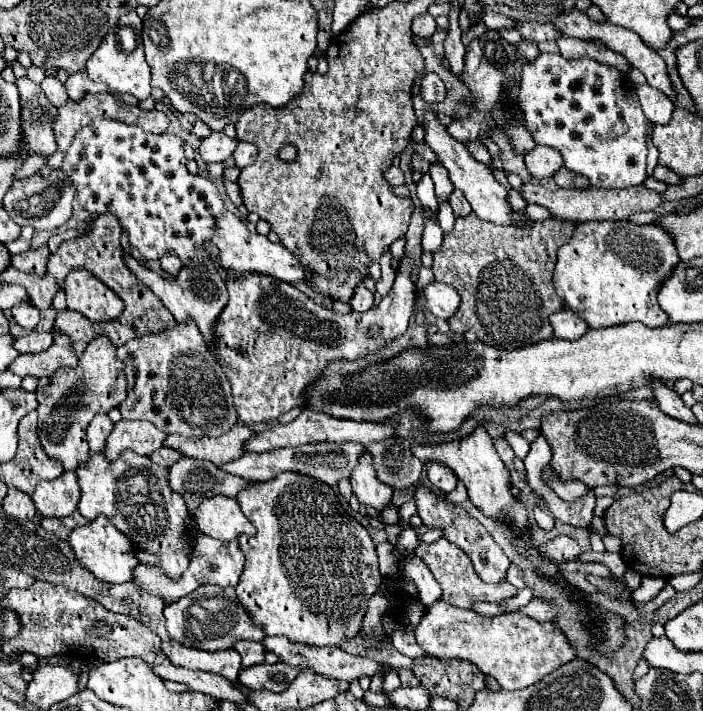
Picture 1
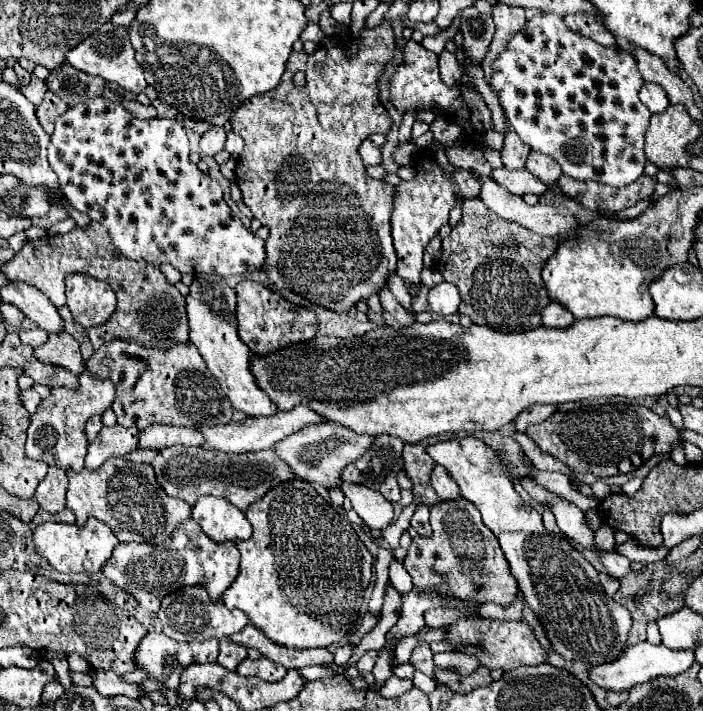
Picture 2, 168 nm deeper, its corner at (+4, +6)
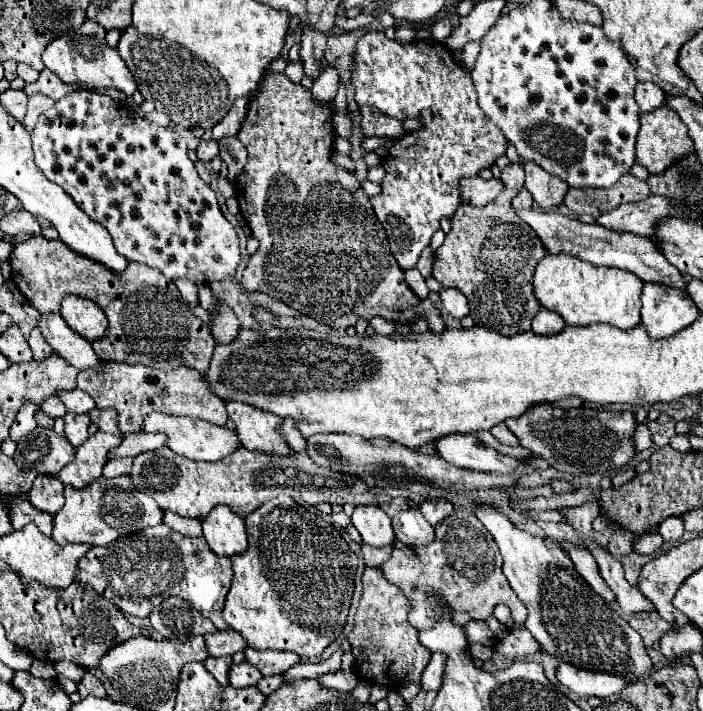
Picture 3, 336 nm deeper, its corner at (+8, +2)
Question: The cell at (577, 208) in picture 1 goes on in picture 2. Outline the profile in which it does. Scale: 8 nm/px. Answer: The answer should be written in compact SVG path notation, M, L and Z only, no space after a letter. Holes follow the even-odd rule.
M498 168L498 170L492 170L490 178L516 196L522 196L522 194L528 194L528 192L540 196L540 194L546 192L544 184L540 184L540 180L536 180L526 168L514 170L514 172L506 170L506 168Z

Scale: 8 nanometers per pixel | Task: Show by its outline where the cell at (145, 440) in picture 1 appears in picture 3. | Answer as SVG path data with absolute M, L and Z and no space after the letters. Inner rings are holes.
M96 432L82 446L76 448L76 458L62 468L58 478L62 482L72 482L76 488L84 488L96 480L96 474L102 474L104 464L108 462L108 452L120 444L122 436Z

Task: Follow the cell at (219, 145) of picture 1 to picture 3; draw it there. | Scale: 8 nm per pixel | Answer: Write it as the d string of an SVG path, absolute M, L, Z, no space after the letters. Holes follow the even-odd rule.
M202 140L202 144L198 146L196 154L198 154L198 160L210 162L218 154L218 142L216 140Z

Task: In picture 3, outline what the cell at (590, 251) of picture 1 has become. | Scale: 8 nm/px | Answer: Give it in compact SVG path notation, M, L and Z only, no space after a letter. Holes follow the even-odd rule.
M546 254L534 272L534 294L538 302L558 312L570 326L588 326L588 324L612 324L622 330L630 330L640 322L640 294L644 282L632 272L618 268L600 268L572 256L552 256Z

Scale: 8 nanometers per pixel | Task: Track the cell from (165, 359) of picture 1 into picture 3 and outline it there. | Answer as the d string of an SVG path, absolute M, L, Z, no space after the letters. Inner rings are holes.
M110 360L100 364L100 372L92 372L92 368L82 370L78 374L78 388L90 394L98 408L114 408L118 412L118 428L124 436L140 432L140 420L152 412L164 412L168 416L190 416L218 426L224 426L228 420L224 402L218 396L212 396L212 388L208 388L204 374L184 364L176 370L162 372L142 364L130 366Z

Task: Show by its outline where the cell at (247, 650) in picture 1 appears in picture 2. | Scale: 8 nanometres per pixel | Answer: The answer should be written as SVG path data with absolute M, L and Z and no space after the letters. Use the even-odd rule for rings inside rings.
M228 636L220 638L220 654L218 654L218 664L228 668L228 670L236 670L236 666L248 656L248 650L240 644L234 644Z

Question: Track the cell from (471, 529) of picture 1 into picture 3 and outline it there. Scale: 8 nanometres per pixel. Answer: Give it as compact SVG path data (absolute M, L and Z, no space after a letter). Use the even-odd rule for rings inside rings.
M454 510L452 516L436 526L436 538L430 546L394 550L392 558L382 566L382 572L412 602L408 620L418 632L432 628L444 612L466 612L472 620L486 620L496 604L506 604L512 610L514 624L524 626L526 608L516 592L512 592L500 564L502 556L498 546L482 522L470 510ZM428 592L436 592L440 600L428 600Z

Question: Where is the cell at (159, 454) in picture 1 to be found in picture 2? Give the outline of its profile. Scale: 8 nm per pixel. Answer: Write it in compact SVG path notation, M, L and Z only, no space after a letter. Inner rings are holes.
M138 448L134 452L130 452L126 456L126 460L132 460L132 462L142 462L142 464L150 464L152 458L156 458L156 452L158 450L148 450L148 448Z

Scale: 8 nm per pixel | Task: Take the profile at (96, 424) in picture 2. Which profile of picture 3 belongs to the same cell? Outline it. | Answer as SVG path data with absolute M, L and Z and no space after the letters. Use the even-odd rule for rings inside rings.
M66 414L64 422L66 422L64 434L70 440L70 444L72 446L84 444L84 440L88 438L88 424L90 424L88 414Z

